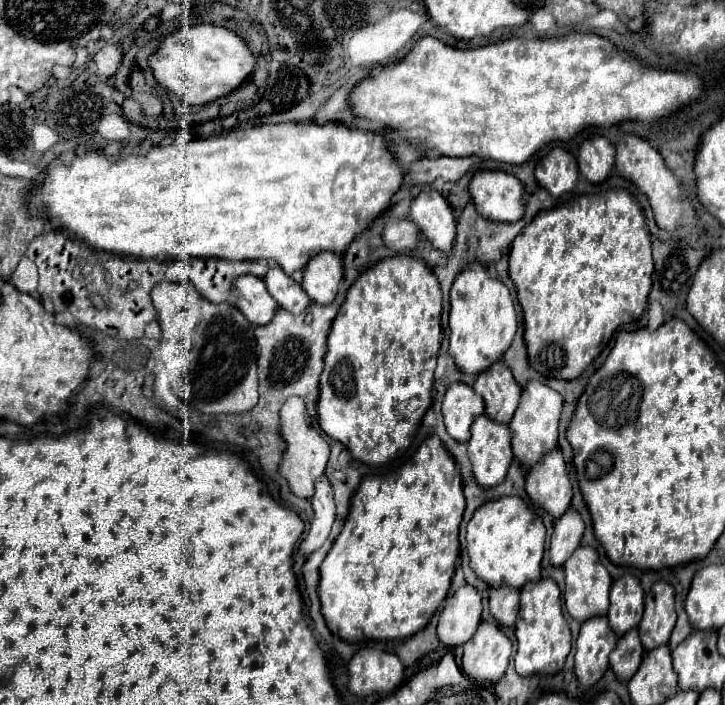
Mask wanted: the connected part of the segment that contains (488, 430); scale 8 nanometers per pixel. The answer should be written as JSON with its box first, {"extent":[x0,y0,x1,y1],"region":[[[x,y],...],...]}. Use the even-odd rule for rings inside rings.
{"extent":[468,415,514,489],"region":[[[480,415],[474,421],[474,425],[472,425],[472,437],[468,441],[468,457],[470,457],[474,479],[476,479],[476,483],[482,489],[496,487],[496,485],[500,485],[504,481],[504,477],[508,473],[508,467],[510,467],[510,463],[514,459],[512,449],[510,449],[510,439],[512,439],[512,433],[510,433],[508,425],[496,423],[496,421],[488,419],[486,415]]]}

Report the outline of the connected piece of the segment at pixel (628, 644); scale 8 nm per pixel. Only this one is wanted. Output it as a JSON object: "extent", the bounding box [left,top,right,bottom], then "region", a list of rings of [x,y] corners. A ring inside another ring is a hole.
{"extent":[610,629,644,681],"region":[[[632,629],[618,639],[614,653],[610,653],[610,667],[620,681],[628,681],[638,671],[638,665],[642,663],[642,655],[644,655],[644,647],[640,643],[638,631]]]}

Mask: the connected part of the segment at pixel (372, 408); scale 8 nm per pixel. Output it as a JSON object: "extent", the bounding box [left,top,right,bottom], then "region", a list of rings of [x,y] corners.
{"extent":[318,255,442,467],"region":[[[396,255],[382,259],[372,269],[364,271],[348,289],[346,301],[338,311],[328,335],[328,351],[320,377],[318,423],[320,429],[340,441],[354,459],[380,467],[402,455],[422,421],[422,415],[432,403],[434,369],[440,351],[442,291],[434,273],[422,259]]]}

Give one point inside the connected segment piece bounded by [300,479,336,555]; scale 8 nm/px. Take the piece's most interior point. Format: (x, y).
(323, 501)

